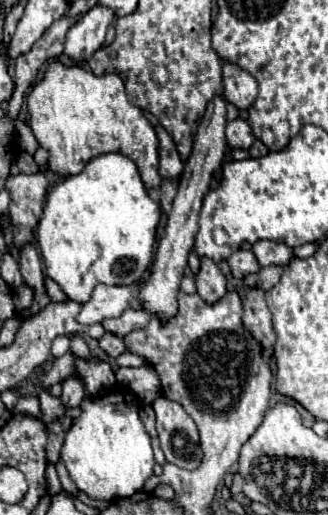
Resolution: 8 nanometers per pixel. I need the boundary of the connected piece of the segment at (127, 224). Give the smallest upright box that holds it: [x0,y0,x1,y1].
[36,153,160,303]

